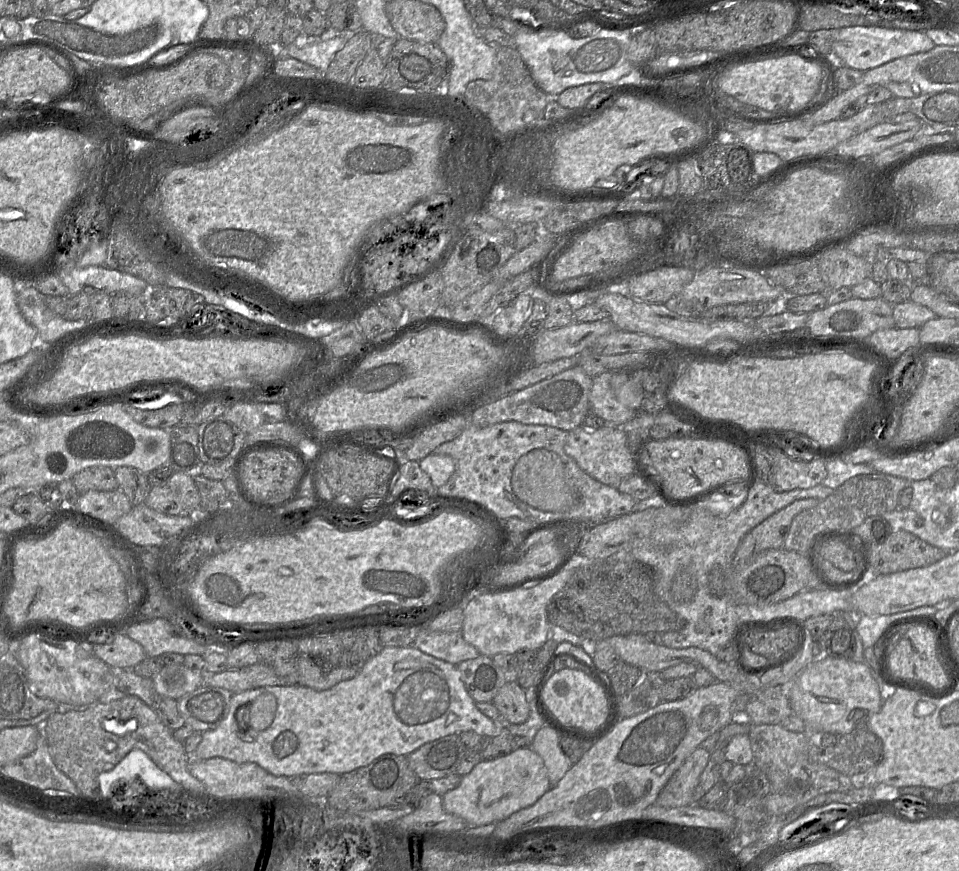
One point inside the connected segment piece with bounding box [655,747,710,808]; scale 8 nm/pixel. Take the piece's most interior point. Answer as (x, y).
(679, 791)

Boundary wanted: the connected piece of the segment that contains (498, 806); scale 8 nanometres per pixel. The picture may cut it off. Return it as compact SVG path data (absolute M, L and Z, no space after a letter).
M522 747L493 760L482 760L470 773L460 777L460 784L442 796L442 805L446 812L461 817L469 826L499 823L533 805L551 789L545 763L531 747Z

